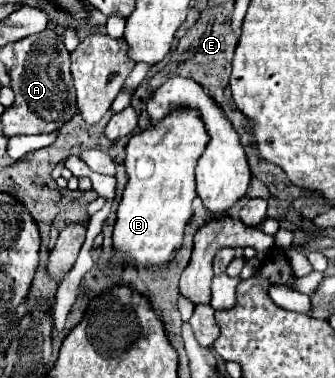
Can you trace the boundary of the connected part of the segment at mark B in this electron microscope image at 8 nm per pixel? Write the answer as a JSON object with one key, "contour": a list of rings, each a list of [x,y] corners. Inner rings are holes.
{"contour":[[[174,108],[174,112],[170,112],[162,122],[158,124],[150,124],[146,130],[142,130],[140,134],[134,134],[126,146],[126,172],[128,172],[128,186],[124,190],[124,196],[120,200],[120,206],[118,206],[118,220],[116,220],[116,226],[114,226],[114,256],[118,258],[116,260],[116,266],[120,266],[118,262],[134,262],[136,266],[148,266],[148,268],[160,268],[162,264],[166,264],[168,260],[172,260],[172,256],[180,250],[182,246],[182,238],[184,238],[184,226],[188,224],[188,220],[192,218],[192,202],[194,198],[198,196],[196,194],[196,184],[194,184],[194,168],[196,168],[196,162],[200,158],[200,154],[204,152],[206,144],[210,142],[210,136],[208,136],[208,130],[202,122],[202,118],[198,116],[198,110],[194,108]]]}

